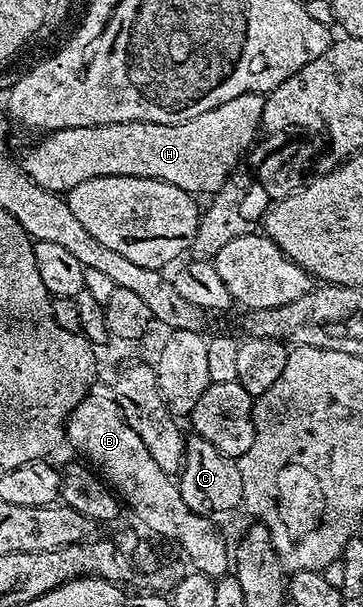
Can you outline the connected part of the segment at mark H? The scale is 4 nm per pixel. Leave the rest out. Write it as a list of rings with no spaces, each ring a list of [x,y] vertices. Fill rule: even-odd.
[[[247,93],[183,124],[124,122],[55,130],[26,152],[23,169],[35,184],[59,195],[93,178],[135,176],[175,184],[175,188],[183,188],[194,196],[212,196],[238,169],[237,161],[259,134],[264,103],[262,95]]]

